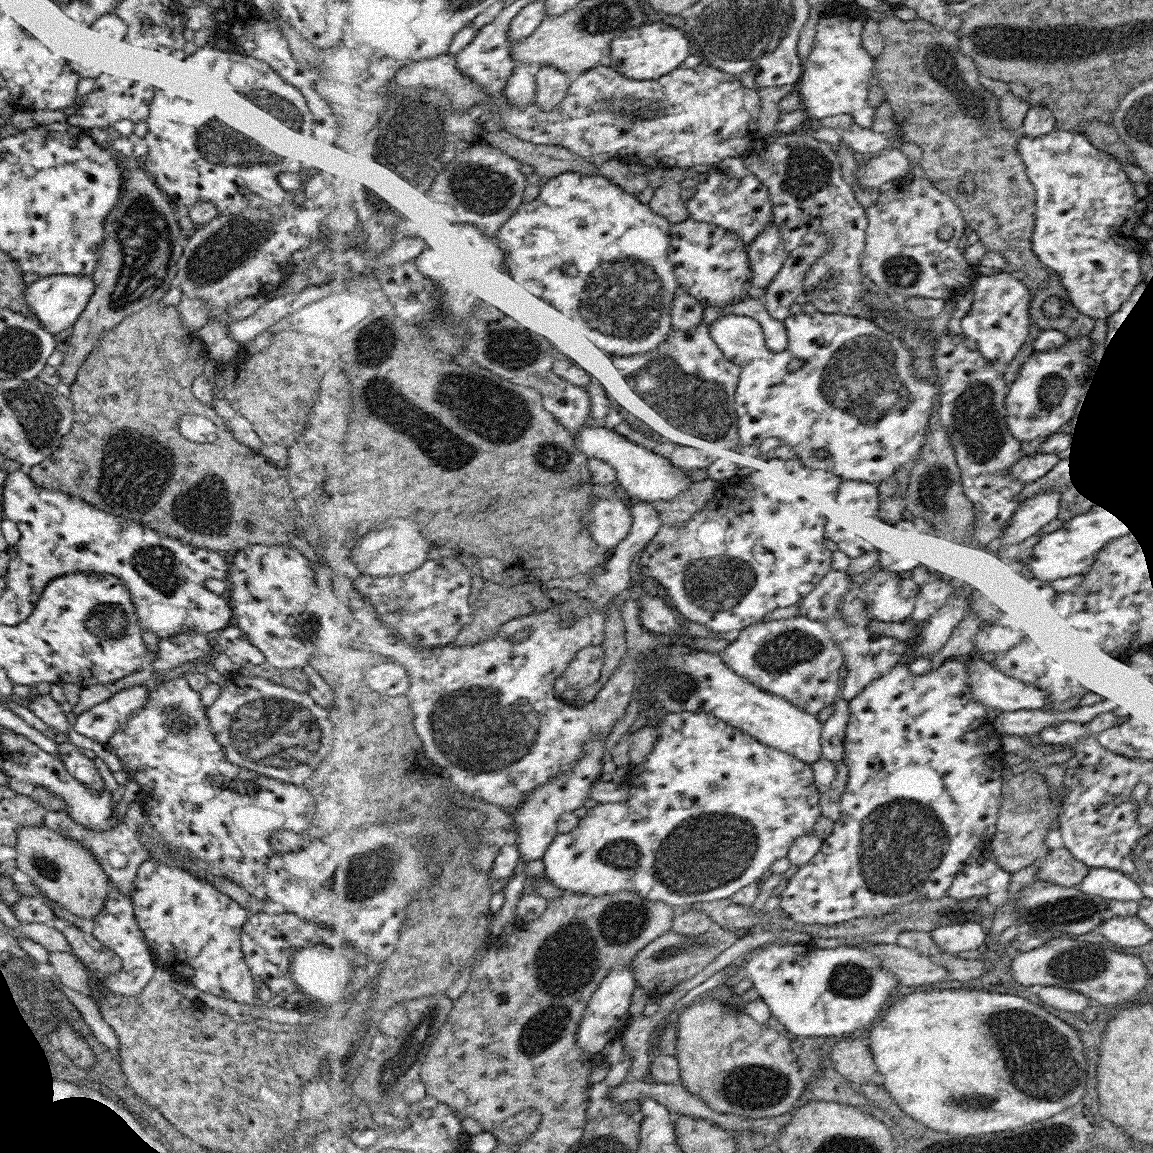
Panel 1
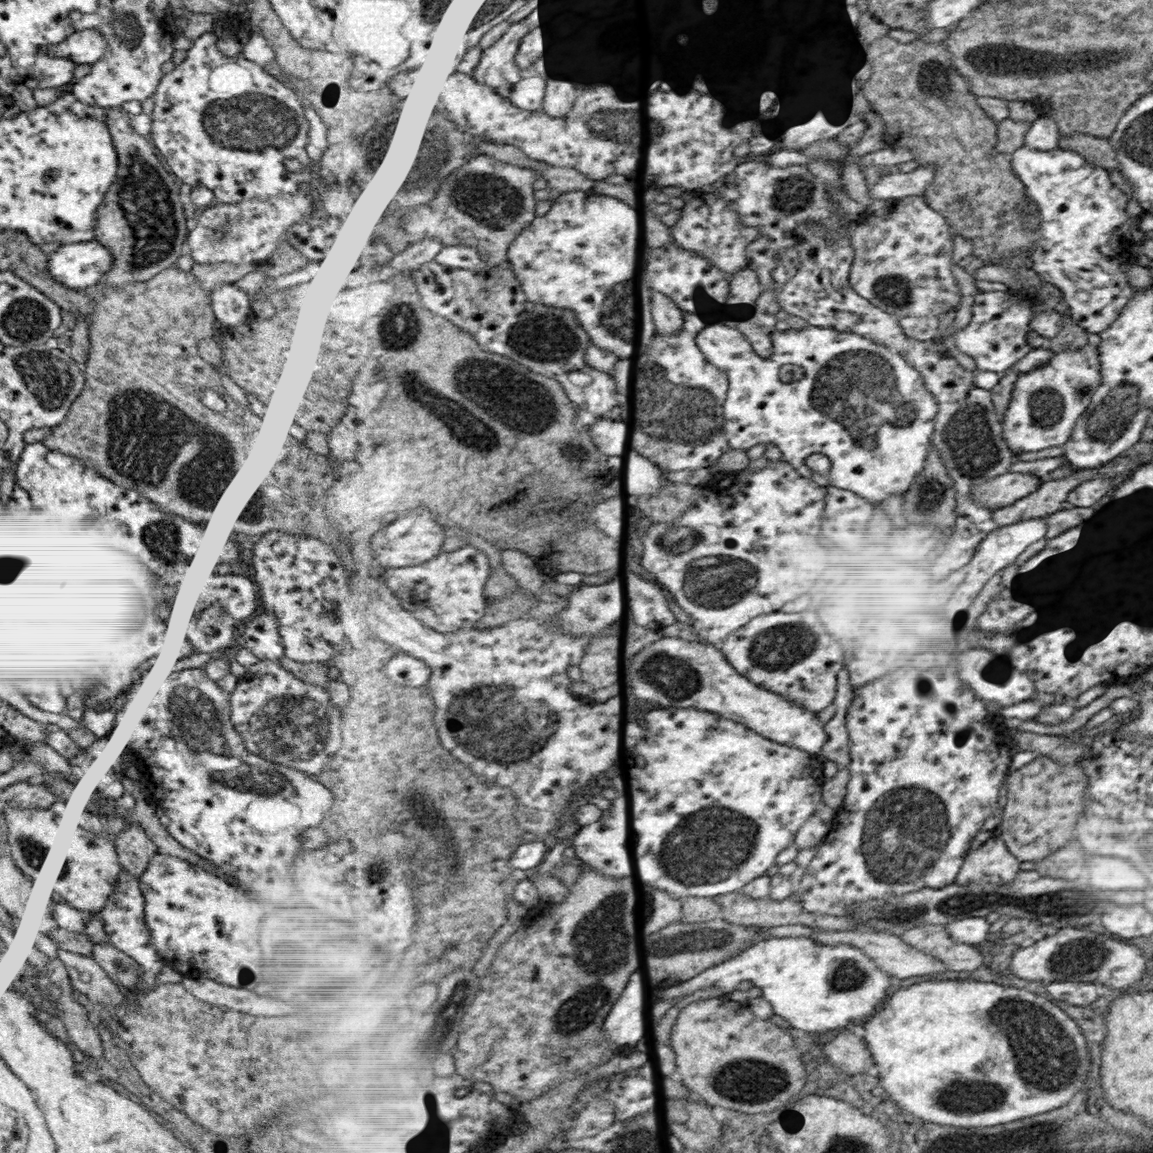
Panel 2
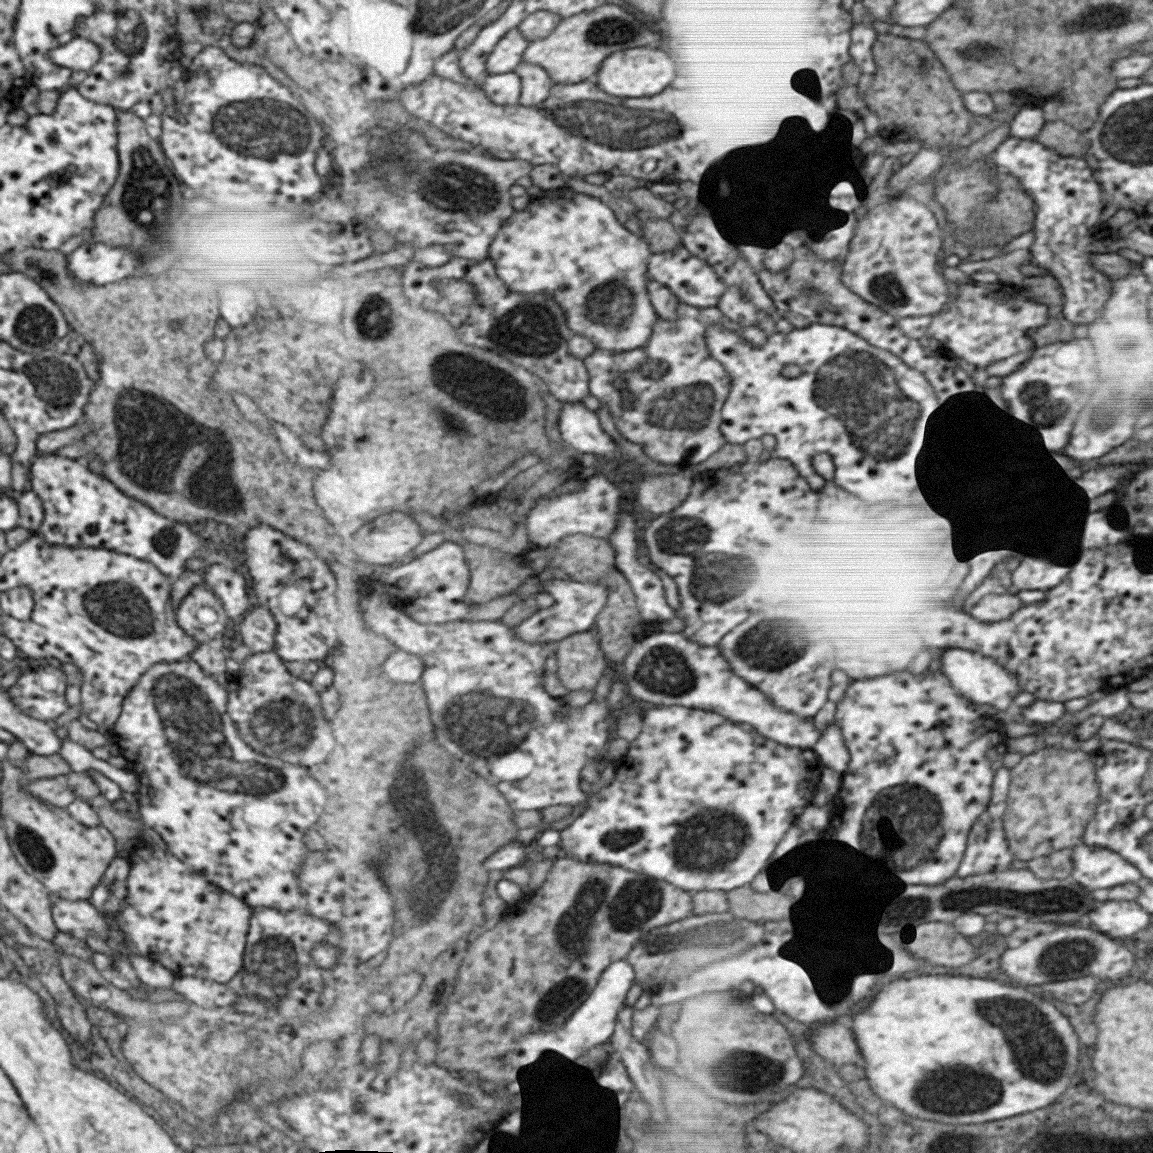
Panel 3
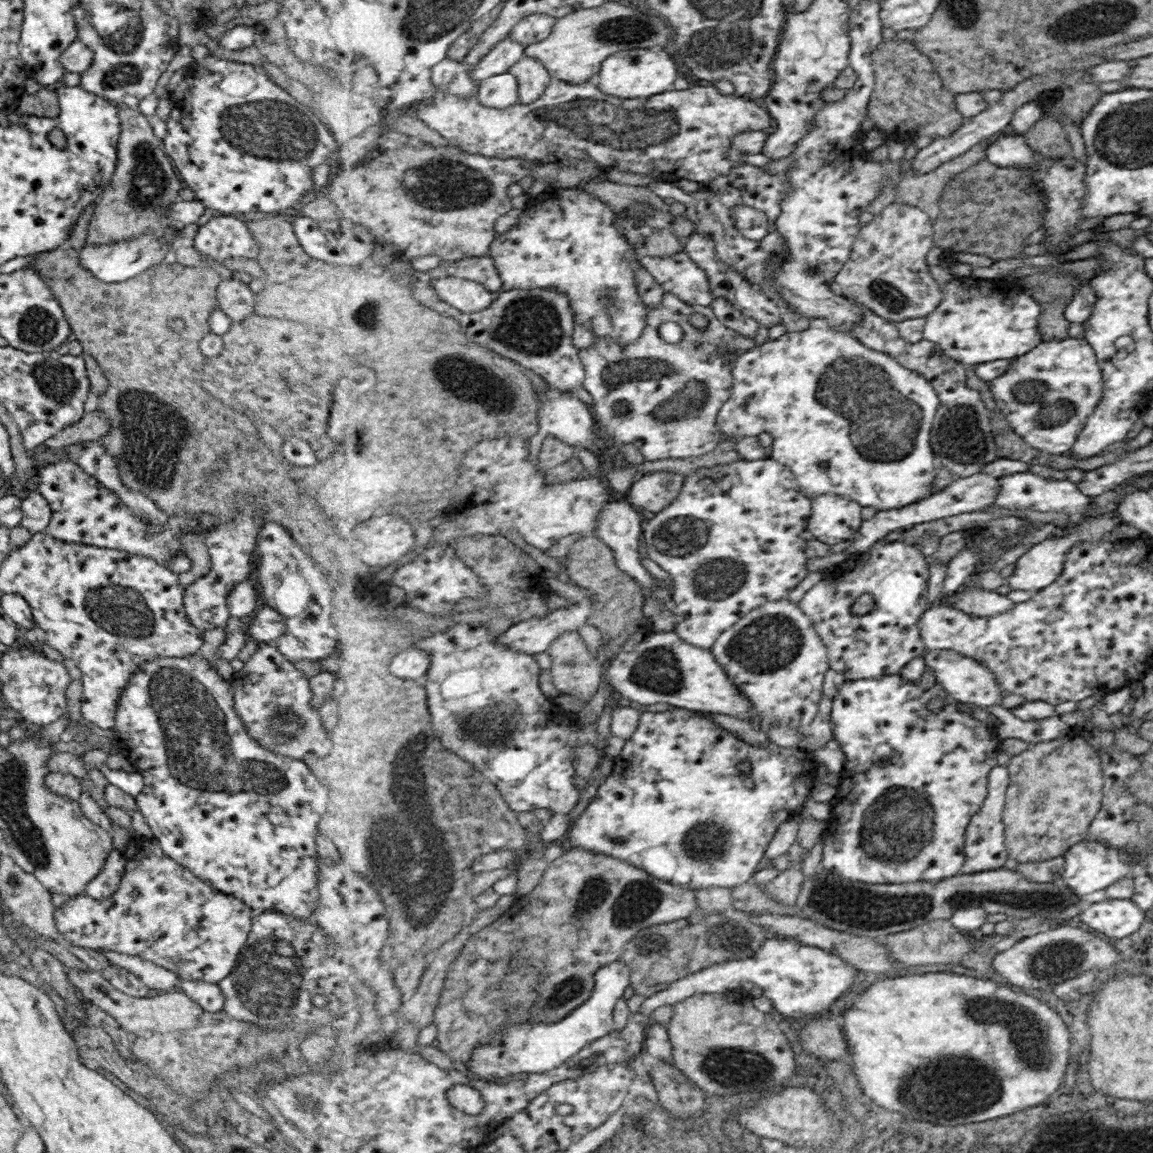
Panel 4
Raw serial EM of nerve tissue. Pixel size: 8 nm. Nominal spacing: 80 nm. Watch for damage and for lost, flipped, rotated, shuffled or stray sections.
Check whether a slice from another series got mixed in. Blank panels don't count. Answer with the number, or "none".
none

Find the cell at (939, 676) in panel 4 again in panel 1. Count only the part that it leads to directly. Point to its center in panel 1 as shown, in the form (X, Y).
(993, 690)

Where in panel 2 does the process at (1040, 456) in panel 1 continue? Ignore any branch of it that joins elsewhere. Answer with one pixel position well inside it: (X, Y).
(1002, 491)

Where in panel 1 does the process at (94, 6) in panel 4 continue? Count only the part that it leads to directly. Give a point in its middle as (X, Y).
(123, 90)

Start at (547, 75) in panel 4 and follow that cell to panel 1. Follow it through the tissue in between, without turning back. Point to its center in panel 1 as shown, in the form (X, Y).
(552, 86)

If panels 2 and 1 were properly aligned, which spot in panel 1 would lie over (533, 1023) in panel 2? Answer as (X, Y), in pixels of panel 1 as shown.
(497, 1042)

